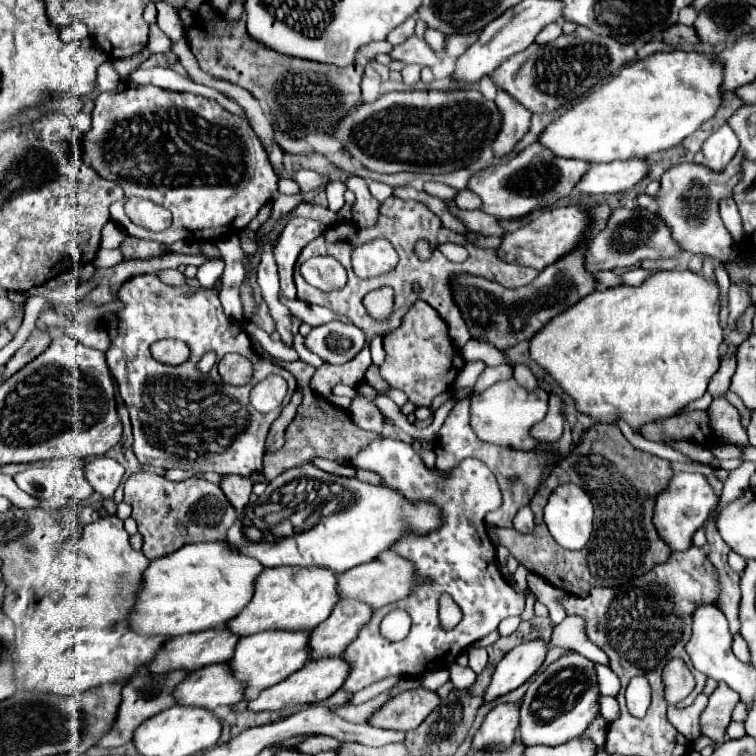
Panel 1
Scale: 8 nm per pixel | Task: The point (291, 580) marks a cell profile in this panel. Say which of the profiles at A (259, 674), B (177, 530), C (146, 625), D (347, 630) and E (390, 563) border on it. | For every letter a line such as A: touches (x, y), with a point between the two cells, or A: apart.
A: touches (276, 630)
B: apart
C: touches (250, 597)
D: touches (326, 617)
E: touches (338, 587)

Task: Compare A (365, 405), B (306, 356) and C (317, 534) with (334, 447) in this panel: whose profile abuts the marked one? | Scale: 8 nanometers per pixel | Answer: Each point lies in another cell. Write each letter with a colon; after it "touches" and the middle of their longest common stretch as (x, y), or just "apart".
A: touches (360, 427)
B: touches (307, 363)
C: touches (289, 469)

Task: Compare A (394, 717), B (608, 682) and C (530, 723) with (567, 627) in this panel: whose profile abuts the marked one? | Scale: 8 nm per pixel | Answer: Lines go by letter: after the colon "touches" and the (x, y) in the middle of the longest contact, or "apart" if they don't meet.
A: apart
B: touches (601, 663)
C: touches (582, 655)

